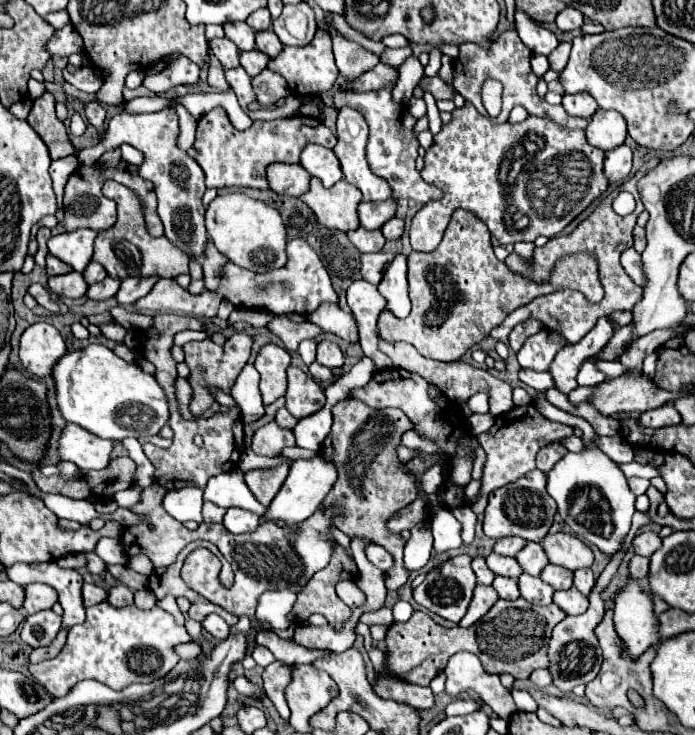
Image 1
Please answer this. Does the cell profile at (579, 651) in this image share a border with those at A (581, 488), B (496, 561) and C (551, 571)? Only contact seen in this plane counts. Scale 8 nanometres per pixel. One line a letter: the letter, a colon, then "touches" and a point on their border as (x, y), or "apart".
A: touches (625, 535)
B: apart
C: apart

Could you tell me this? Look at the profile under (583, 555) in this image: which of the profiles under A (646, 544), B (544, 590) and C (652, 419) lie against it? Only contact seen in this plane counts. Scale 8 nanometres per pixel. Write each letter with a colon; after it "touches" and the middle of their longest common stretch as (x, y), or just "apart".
A: apart
B: apart
C: apart

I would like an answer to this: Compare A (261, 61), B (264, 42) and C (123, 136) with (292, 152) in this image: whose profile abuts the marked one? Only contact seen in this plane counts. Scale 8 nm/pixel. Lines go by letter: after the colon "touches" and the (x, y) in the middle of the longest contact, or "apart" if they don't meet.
A: apart
B: apart
C: touches (199, 166)

